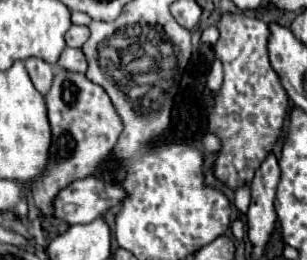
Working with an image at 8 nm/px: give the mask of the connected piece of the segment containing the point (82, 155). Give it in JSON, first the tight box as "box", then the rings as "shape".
{"box":[31,69,123,235],"shape":[[[65,69],[55,71],[53,85],[45,95],[47,115],[51,123],[51,147],[49,147],[49,161],[43,173],[31,183],[33,201],[43,213],[43,229],[51,235],[65,233],[69,229],[67,221],[61,221],[53,215],[53,201],[61,189],[69,183],[89,177],[111,153],[123,125],[119,125],[119,115],[111,105],[103,87],[87,81],[83,73],[71,73]]]}

